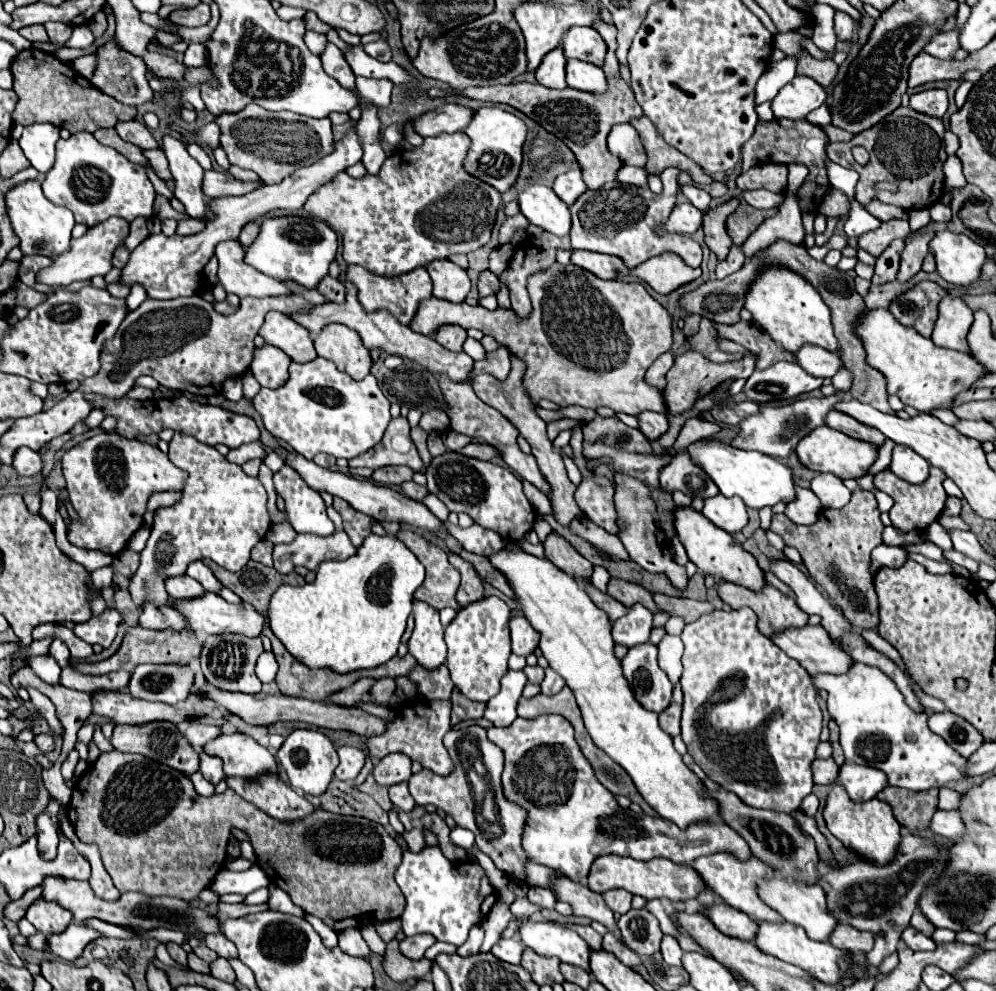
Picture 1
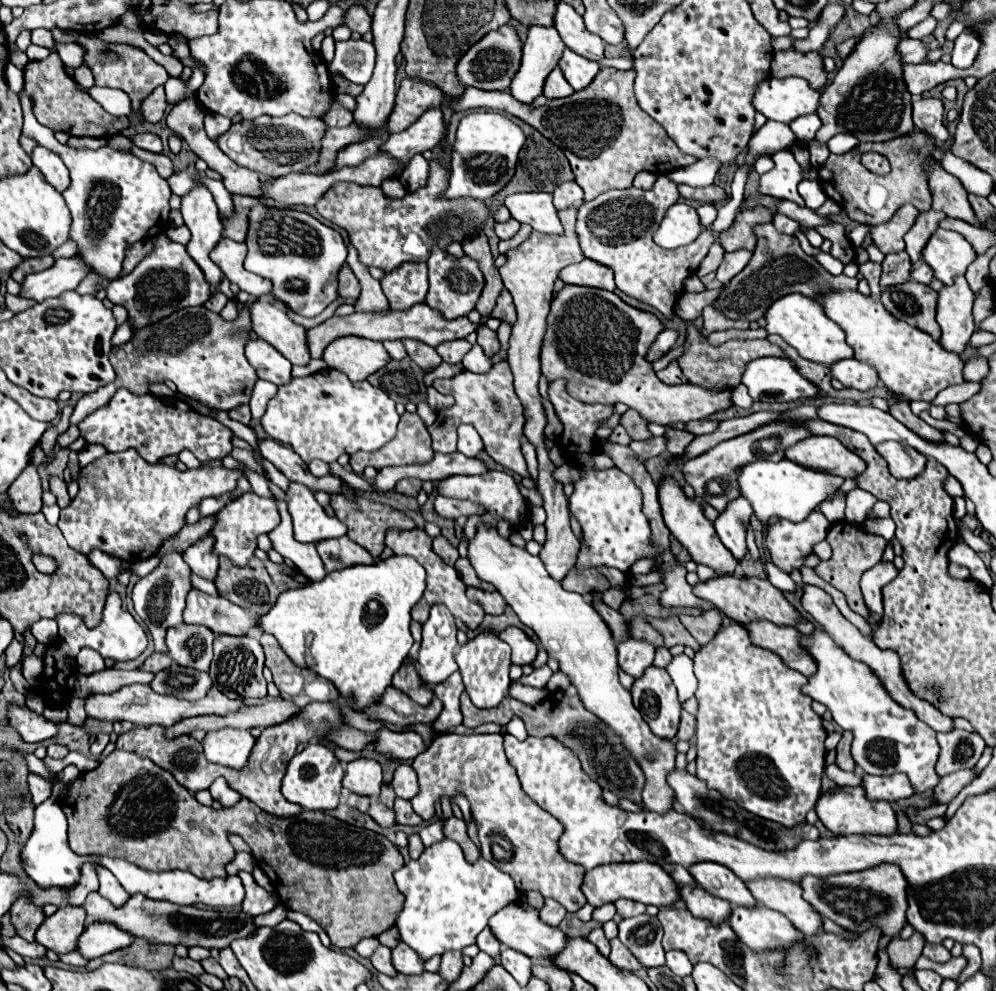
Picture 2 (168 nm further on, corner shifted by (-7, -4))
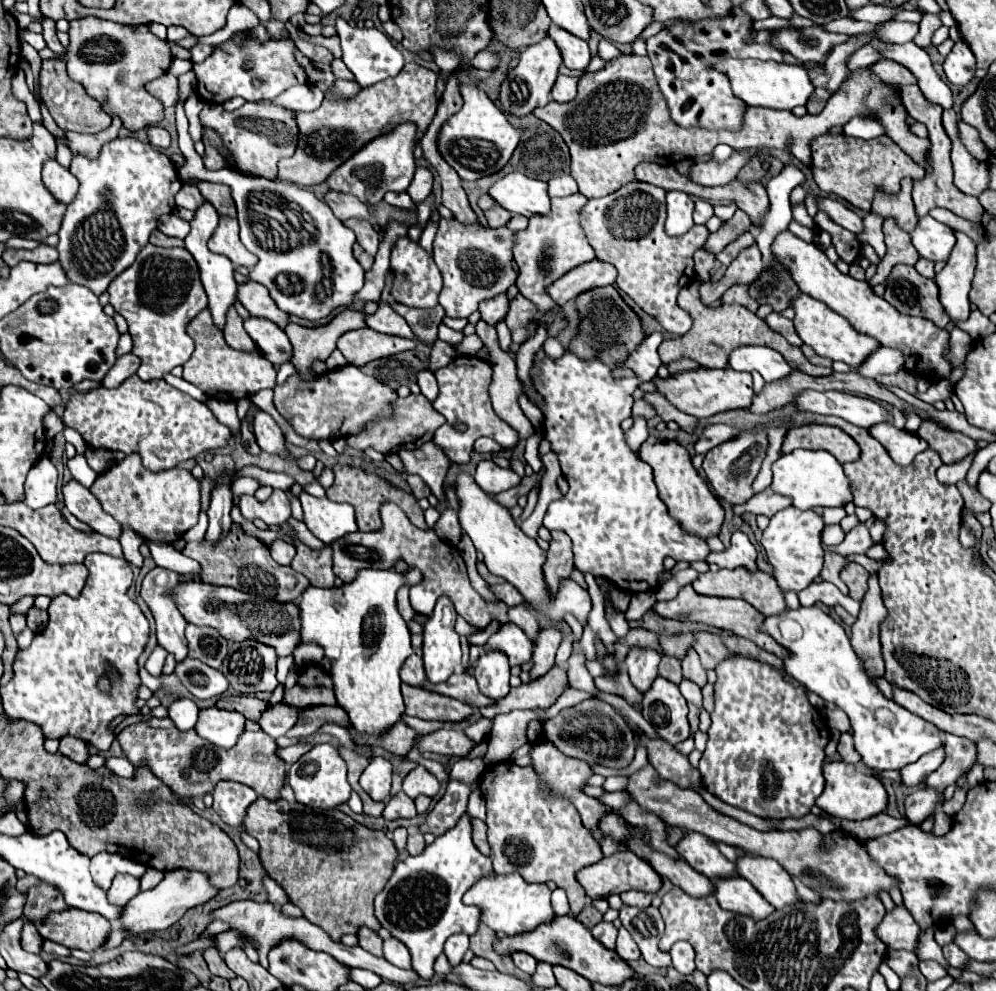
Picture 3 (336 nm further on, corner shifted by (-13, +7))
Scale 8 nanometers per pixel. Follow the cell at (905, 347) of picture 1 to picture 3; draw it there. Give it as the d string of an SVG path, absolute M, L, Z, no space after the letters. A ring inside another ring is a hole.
M781 231L771 243L771 251L777 257L777 261L785 265L785 269L791 273L801 293L807 293L815 297L817 301L823 301L835 313L845 315L845 319L849 319L849 323L859 333L877 337L877 341L881 341L881 345L885 347L901 349L907 355L907 359L909 359L909 353L917 355L915 365L919 367L919 371L925 373L927 369L931 369L935 377L941 377L941 379L949 377L951 363L945 359L945 353L949 351L947 329L939 329L931 321L925 321L925 319L897 315L895 309L883 297L877 297L873 293L867 281L857 281L849 275L843 275L815 243L807 243L795 237L791 231Z

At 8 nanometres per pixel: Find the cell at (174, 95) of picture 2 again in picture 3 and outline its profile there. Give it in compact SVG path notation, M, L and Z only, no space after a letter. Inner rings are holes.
M174 58L168 69L168 72L176 77L179 77L180 75L192 69L192 66L194 64L195 63L191 63L190 60L182 60L182 59Z

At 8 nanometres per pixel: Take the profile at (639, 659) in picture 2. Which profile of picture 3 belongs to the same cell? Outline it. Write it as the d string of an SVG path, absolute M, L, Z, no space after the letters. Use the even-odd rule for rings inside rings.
M631 649L627 659L625 659L625 667L627 673L631 677L631 683L637 687L637 691L645 693L649 691L649 687L653 685L655 677L657 677L657 667L659 667L661 655L655 653L653 649Z

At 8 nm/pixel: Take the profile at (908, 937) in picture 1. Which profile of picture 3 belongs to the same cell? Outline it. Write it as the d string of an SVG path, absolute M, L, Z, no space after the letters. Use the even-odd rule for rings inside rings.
M945 945L943 947L943 955L945 955L945 959L947 959L947 963L951 965L951 967L957 967L957 969L965 969L967 967L967 963L969 963L969 957L961 951L961 949L957 949L957 945Z

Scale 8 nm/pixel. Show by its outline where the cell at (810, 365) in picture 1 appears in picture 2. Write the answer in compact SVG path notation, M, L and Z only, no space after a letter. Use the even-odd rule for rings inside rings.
M855 358L851 360L839 360L829 366L831 378L837 378L843 386L847 388L857 388L857 390L871 390L879 384L877 372L869 366L863 364Z

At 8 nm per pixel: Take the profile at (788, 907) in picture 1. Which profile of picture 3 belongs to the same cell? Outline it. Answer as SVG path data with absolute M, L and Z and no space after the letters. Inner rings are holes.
M739 855L735 861L735 869L775 909L799 901L791 875L777 861L755 855Z

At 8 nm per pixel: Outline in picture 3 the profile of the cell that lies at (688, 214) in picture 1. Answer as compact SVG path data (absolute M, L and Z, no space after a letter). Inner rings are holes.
M667 191L667 223L665 231L679 237L693 225L693 199L681 191Z

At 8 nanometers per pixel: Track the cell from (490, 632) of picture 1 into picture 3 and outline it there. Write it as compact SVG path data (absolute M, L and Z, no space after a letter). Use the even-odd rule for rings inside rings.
M483 653L473 675L485 697L499 701L509 693L509 663L501 653Z

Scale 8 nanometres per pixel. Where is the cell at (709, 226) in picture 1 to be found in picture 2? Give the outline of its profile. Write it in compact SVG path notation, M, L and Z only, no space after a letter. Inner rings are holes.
M715 242L715 244L711 246L709 254L705 256L703 264L699 264L701 268L697 268L697 272L695 272L695 274L701 278L701 276L707 276L709 272L715 272L715 270L719 268L719 264L723 262L723 256L725 256L725 250L723 250L723 246L721 246L719 242Z

